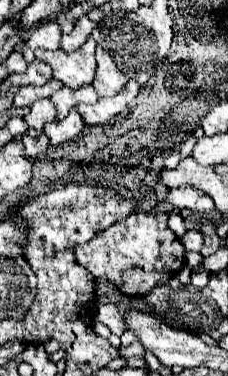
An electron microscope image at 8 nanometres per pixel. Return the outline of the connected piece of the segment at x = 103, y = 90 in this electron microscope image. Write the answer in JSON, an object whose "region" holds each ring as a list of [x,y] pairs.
{"region":[[[96,47],[96,61],[98,61],[98,71],[92,81],[92,87],[100,97],[112,97],[126,85],[128,77],[114,65],[112,57],[102,47]]]}

